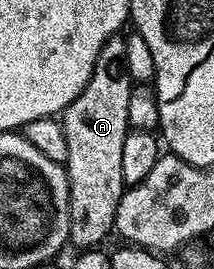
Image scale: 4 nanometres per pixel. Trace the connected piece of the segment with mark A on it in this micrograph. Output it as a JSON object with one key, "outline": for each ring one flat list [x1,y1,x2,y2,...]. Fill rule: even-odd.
{"outline":[[114,37,106,41,94,73,82,89,82,93,62,113,66,141,70,145,66,170,68,184,71,185,70,233,68,242,76,249,96,249,116,226,118,205,122,201,126,184,122,177,122,145,128,132,130,113,130,93,134,86,132,75,128,72,130,56,126,53,123,38]]}

